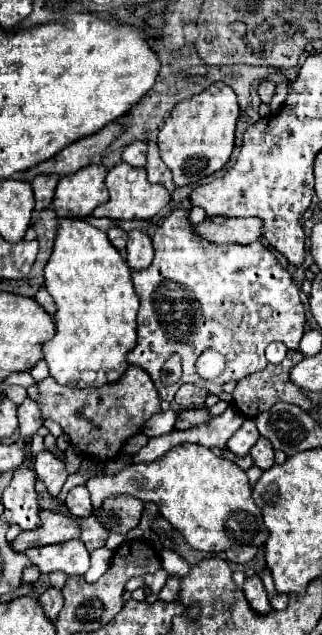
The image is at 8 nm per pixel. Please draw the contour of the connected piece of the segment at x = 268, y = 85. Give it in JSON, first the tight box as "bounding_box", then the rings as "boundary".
{"bounding_box":[258,80,276,104],"boundary":[[[270,80],[260,82],[260,86],[258,86],[258,94],[260,94],[262,102],[266,102],[266,104],[268,104],[268,102],[274,98],[274,94],[276,94],[276,84],[274,84],[274,82],[270,82]]]}

